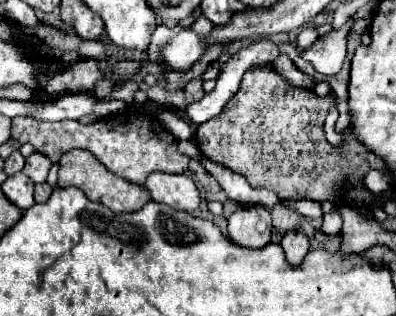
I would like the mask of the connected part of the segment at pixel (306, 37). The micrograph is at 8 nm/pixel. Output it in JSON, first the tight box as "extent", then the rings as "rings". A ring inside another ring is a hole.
{"extent":[298,28,318,48],"rings":[[[304,28],[304,30],[300,32],[300,36],[298,36],[298,46],[300,46],[300,48],[310,48],[310,46],[316,42],[316,38],[318,38],[316,28]]]}

